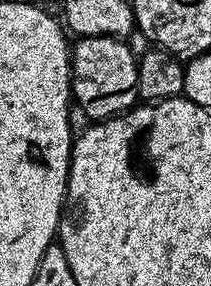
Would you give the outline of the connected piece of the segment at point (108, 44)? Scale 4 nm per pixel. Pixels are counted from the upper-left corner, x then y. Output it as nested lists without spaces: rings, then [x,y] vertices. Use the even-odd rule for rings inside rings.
[[[91,36],[78,37],[76,41],[71,46],[72,97],[76,105],[82,106],[93,120],[125,113],[139,98],[136,91],[138,57],[132,55],[127,42],[119,38]]]

